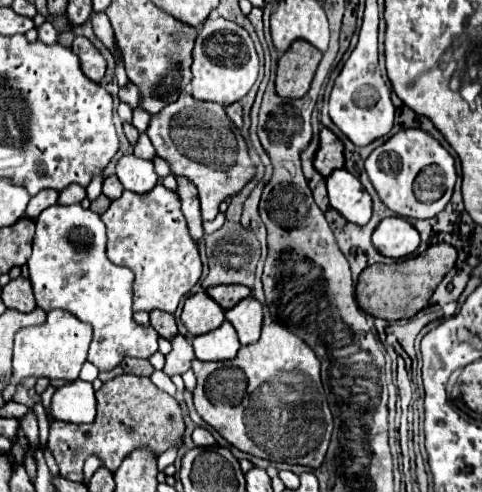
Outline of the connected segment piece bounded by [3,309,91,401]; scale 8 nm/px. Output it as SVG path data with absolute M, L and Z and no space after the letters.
M53 309L47 313L47 321L43 325L23 327L15 333L15 347L13 347L13 385L5 389L5 401L11 401L15 393L15 385L23 377L49 377L61 381L75 381L79 377L81 365L87 359L87 349L91 341L89 323L79 321L69 311Z

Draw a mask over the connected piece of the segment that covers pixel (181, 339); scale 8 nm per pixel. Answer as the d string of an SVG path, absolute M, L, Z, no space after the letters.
M177 333L177 337L171 339L171 353L165 355L165 367L163 371L173 377L173 375L181 375L185 371L191 369L191 359L195 357L193 353L193 345L191 345L191 339Z

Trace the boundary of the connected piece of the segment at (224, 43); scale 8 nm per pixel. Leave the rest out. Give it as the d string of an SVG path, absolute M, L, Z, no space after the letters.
M207 19L199 35L195 39L193 47L193 65L191 65L191 95L201 101L213 101L219 105L231 105L239 99L243 99L253 83L257 81L257 71L259 71L259 59L253 47L253 41L249 33L229 21L229 19Z

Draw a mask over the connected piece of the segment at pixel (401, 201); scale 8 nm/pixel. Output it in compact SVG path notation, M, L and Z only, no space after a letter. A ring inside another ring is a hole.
M413 127L413 129L403 129L399 133L395 133L393 137L389 137L383 145L379 145L365 161L365 171L377 191L377 195L381 197L381 201L395 211L401 217L413 217L413 219L429 219L435 217L437 213L441 213L445 209L445 205L451 199L453 193L453 185L455 185L455 161L453 157L443 149L443 145L427 131ZM425 165L439 165L441 171L447 177L447 189L443 193L441 199L437 199L439 203L423 203L417 199L417 189L413 189L413 179L417 181L417 173L425 167Z

